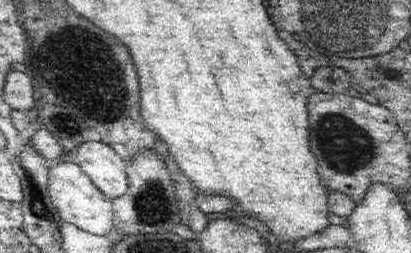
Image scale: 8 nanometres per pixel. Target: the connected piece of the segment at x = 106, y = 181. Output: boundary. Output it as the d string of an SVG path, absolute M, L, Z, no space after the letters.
M88 141L80 144L74 150L77 155L75 163L94 182L94 185L108 198L115 200L124 195L129 188L125 161L108 144L101 141Z

